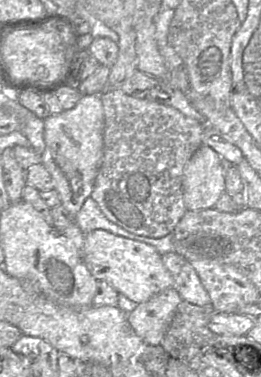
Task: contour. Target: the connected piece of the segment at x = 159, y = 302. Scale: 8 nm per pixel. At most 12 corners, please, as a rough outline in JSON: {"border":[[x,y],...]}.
{"border":[[166,289],[137,304],[128,325],[160,345],[181,301]]}

